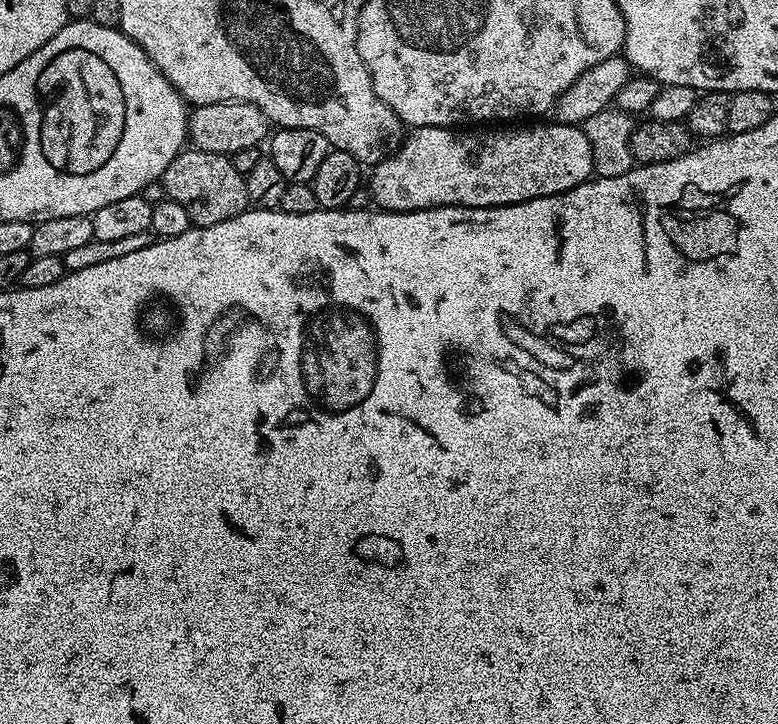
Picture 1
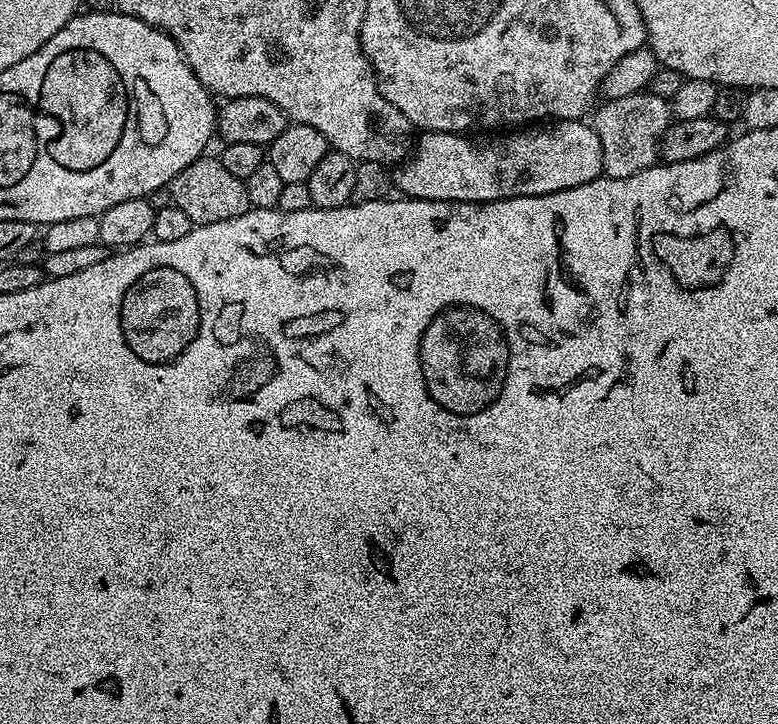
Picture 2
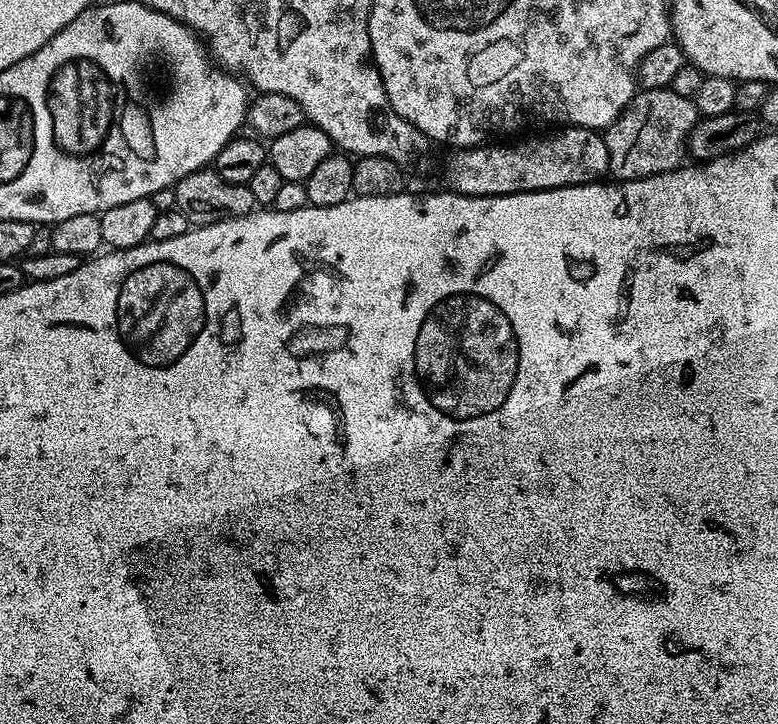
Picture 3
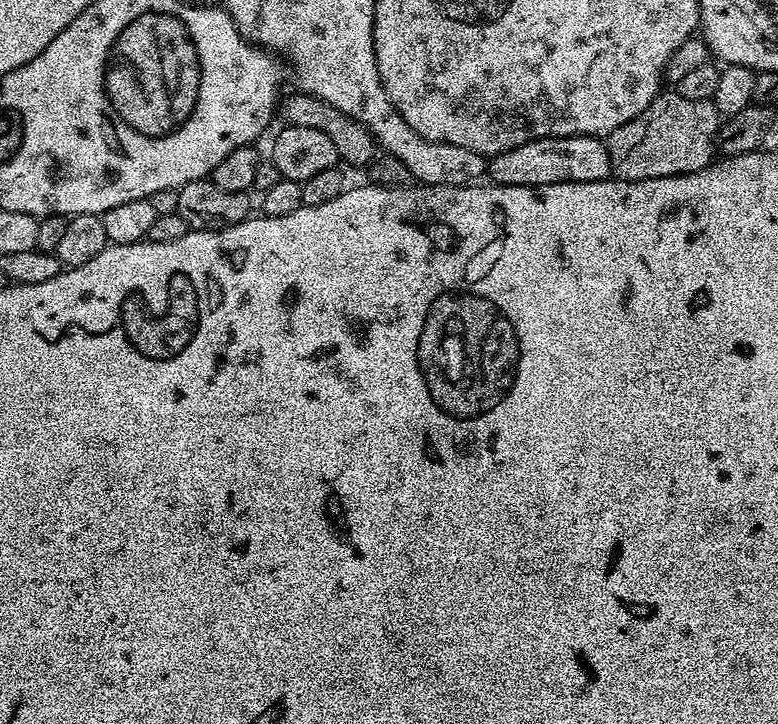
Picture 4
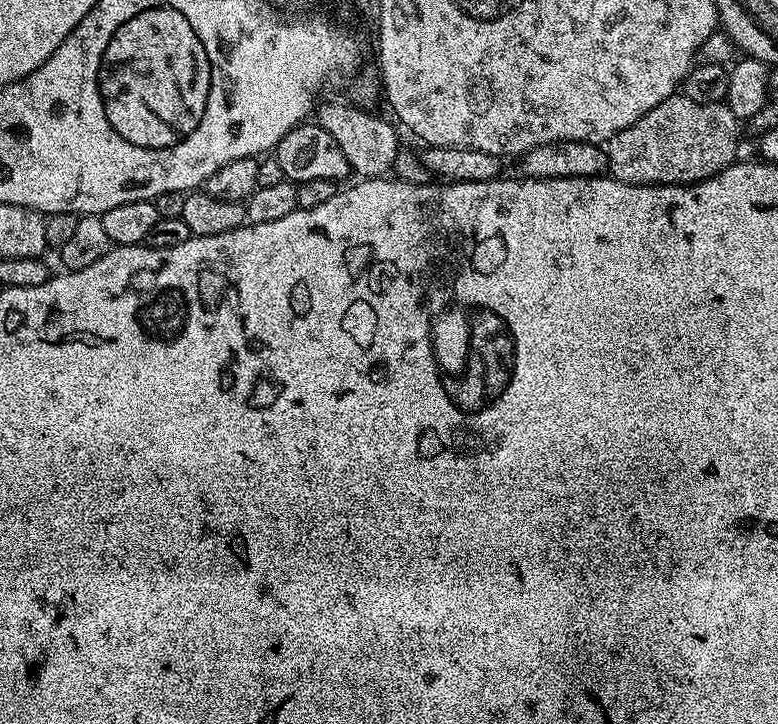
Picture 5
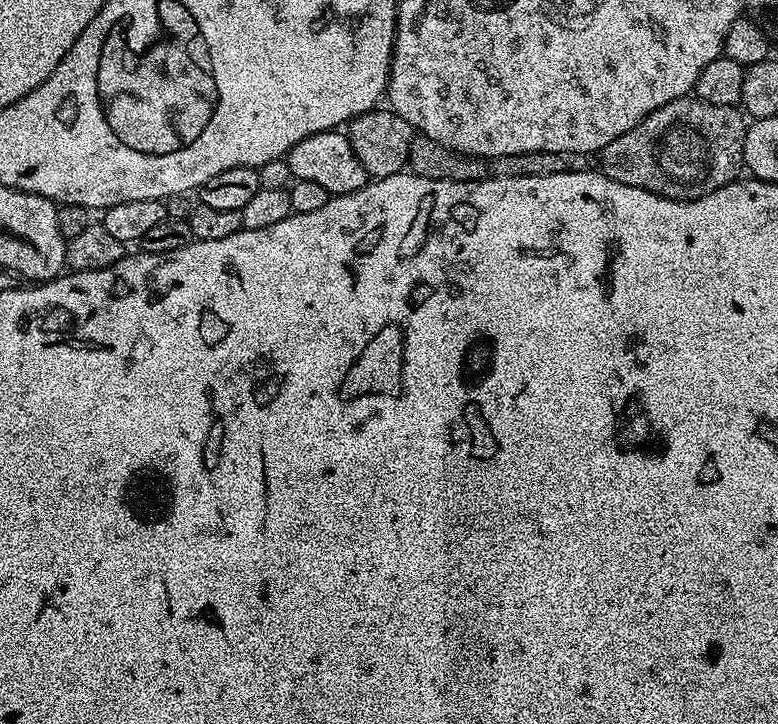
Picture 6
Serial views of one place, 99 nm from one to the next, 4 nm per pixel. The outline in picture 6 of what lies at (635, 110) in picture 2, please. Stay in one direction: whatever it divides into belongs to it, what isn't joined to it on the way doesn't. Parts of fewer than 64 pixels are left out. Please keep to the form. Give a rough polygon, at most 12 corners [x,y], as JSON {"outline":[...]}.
{"outline":[[666,102],[599,153],[604,175],[696,200],[741,175],[746,116]]}

